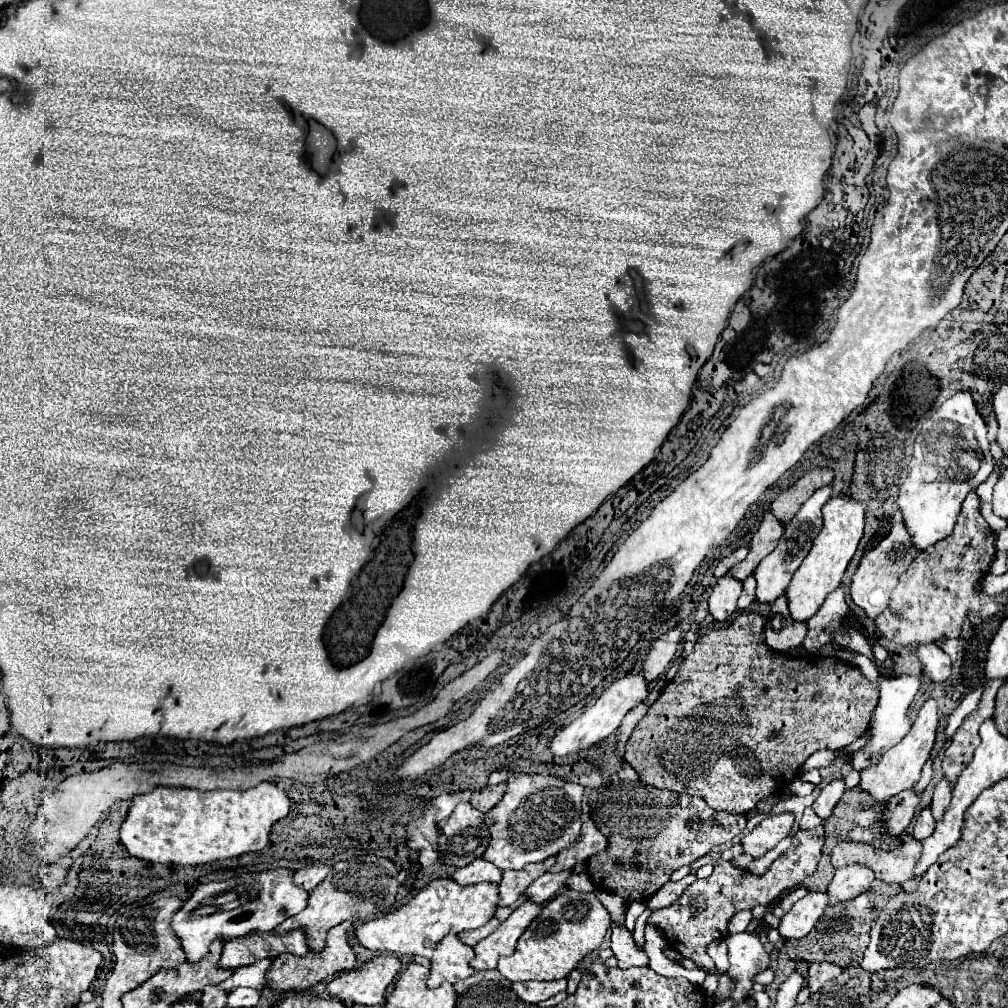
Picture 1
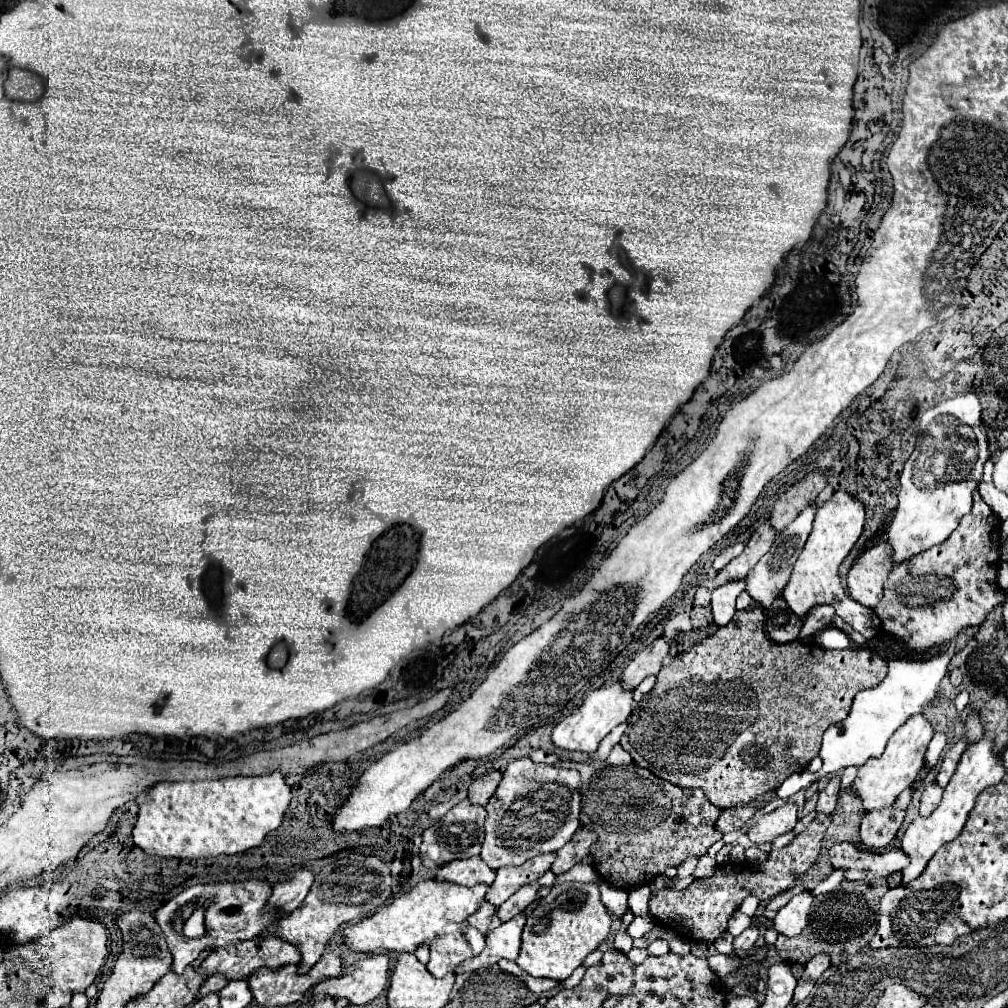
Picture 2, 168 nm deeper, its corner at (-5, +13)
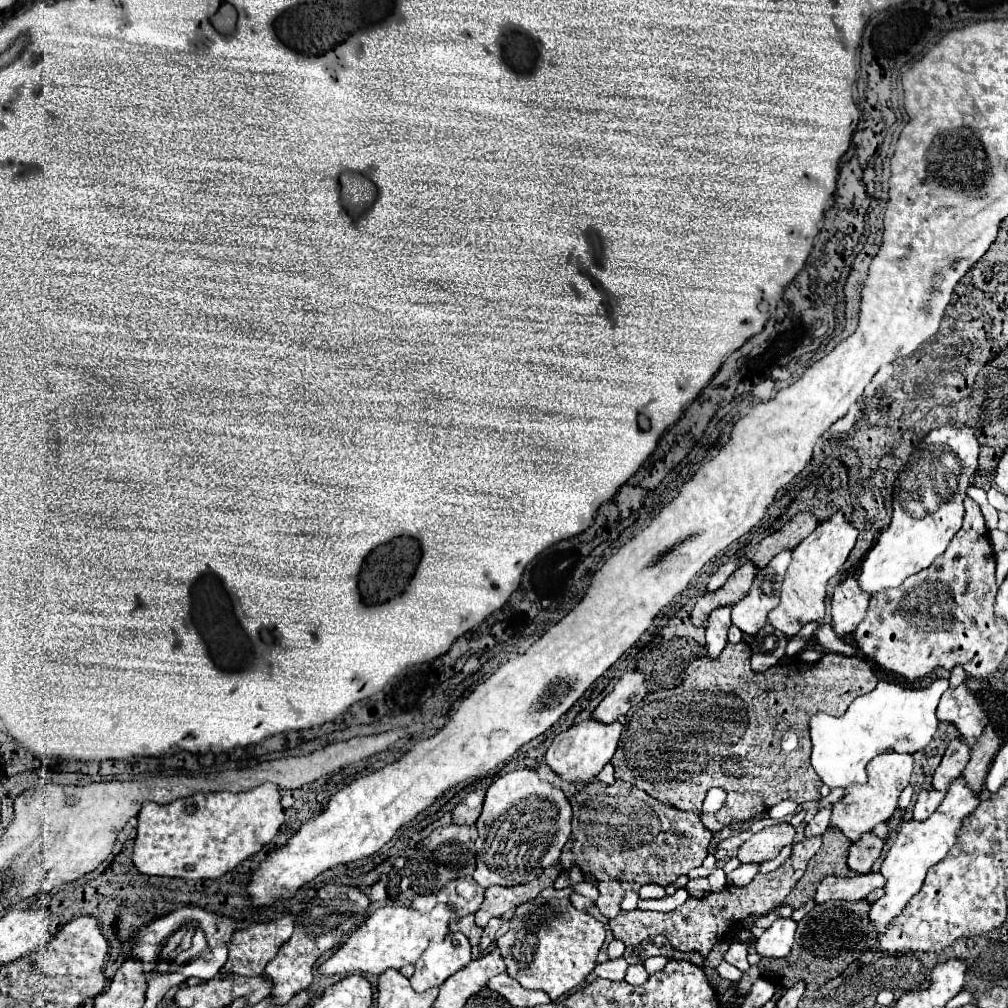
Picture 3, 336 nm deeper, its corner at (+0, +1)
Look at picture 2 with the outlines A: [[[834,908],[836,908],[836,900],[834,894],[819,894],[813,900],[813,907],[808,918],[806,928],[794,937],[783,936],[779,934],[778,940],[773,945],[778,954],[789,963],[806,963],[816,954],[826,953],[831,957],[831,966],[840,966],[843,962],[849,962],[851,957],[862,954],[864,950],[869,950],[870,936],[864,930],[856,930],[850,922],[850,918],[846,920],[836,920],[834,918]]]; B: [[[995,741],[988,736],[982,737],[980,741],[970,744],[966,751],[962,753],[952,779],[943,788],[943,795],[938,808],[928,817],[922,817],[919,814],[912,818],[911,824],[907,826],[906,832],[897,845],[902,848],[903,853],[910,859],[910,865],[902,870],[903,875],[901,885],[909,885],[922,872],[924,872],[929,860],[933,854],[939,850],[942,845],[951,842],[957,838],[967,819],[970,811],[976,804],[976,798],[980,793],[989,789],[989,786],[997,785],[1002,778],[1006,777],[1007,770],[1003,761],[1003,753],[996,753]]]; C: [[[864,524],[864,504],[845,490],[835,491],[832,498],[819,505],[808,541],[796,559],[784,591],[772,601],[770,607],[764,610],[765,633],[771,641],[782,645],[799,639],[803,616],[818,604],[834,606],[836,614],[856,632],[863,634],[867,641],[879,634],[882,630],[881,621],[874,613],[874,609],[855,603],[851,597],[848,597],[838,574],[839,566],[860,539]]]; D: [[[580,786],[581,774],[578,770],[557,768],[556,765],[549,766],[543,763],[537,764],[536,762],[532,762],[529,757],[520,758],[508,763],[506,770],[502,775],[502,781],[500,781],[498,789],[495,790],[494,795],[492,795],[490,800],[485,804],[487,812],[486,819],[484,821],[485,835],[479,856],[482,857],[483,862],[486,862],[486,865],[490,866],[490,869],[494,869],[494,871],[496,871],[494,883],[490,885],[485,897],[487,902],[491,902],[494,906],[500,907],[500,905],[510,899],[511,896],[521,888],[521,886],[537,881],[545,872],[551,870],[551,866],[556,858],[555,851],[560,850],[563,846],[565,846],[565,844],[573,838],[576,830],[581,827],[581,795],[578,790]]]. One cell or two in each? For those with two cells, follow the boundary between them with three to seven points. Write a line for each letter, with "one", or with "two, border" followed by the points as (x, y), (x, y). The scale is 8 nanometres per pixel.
A: one
B: one
C: two, border (781, 594), (785, 604), (802, 619)
D: two, border (554, 852), (540, 853), (519, 865), (503, 865), (496, 871)

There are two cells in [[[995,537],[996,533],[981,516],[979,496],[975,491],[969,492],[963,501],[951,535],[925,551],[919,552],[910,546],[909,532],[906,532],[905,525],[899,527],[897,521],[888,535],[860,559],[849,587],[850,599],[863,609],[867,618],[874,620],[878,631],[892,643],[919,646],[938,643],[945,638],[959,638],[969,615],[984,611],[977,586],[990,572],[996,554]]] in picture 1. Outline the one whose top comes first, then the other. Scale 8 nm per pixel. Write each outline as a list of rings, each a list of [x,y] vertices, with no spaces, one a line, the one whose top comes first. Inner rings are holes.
[[[975,491],[969,492],[962,503],[951,535],[925,551],[919,552],[909,568],[899,577],[897,586],[893,588],[893,593],[890,595],[888,607],[874,620],[878,631],[890,642],[901,646],[938,643],[945,638],[952,640],[962,636],[961,629],[969,615],[984,611],[977,586],[990,572],[990,565],[996,554],[995,537],[996,533],[981,516],[979,496]]]
[[[897,521],[897,525],[893,525],[893,529],[888,535],[860,559],[859,568],[852,577],[853,581],[851,581],[851,587],[849,587],[849,595],[853,603],[858,608],[863,609],[867,618],[875,620],[877,615],[885,611],[889,605],[893,588],[897,586],[899,577],[909,568],[918,553],[919,551],[910,546],[910,535],[909,532],[906,532],[905,525],[899,527]]]

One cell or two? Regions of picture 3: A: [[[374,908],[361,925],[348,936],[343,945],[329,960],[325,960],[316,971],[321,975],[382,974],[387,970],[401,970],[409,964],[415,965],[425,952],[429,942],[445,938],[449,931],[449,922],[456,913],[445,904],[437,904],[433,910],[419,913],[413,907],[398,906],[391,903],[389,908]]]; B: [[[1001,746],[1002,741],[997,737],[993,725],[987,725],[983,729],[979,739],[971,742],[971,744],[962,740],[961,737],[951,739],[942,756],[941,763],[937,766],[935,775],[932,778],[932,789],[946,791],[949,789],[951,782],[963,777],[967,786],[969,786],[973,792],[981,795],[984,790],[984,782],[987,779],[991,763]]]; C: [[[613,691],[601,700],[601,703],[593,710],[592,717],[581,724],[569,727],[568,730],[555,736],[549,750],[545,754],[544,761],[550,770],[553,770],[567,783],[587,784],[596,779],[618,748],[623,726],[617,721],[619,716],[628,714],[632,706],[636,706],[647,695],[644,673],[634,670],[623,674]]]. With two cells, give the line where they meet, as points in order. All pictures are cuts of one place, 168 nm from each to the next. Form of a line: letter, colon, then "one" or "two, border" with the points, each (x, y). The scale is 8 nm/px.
A: one
B: two, border (970, 744), (968, 762), (962, 771), (963, 776)
C: two, border (592, 716), (602, 723), (616, 721)

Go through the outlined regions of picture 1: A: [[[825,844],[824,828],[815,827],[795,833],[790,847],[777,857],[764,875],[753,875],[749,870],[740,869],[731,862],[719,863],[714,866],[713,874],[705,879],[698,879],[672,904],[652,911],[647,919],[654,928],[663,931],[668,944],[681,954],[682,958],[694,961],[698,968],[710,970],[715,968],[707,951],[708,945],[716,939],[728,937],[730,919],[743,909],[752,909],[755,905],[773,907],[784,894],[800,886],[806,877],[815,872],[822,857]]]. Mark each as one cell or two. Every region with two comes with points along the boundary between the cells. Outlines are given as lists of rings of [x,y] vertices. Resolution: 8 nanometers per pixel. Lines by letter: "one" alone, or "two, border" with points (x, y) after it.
A: one

